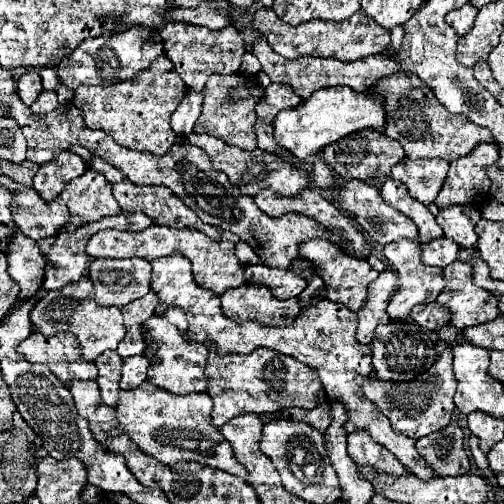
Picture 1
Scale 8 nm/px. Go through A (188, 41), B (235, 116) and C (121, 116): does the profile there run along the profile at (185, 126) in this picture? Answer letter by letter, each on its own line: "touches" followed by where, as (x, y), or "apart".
A: touches (194, 92)
B: touches (200, 111)
C: touches (173, 112)

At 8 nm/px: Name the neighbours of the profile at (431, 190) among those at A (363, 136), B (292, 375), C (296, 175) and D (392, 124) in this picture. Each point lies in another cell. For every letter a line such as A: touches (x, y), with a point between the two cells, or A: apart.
A: touches (395, 165)
B: apart
C: apart
D: touches (427, 158)

